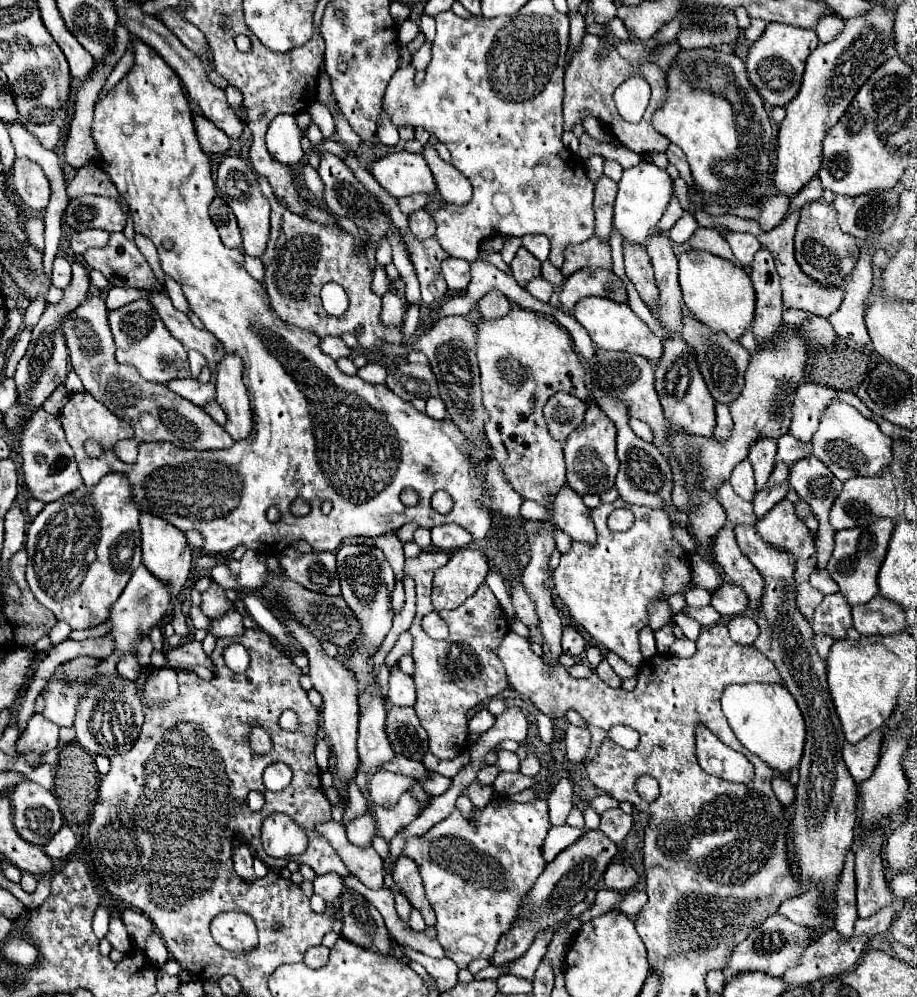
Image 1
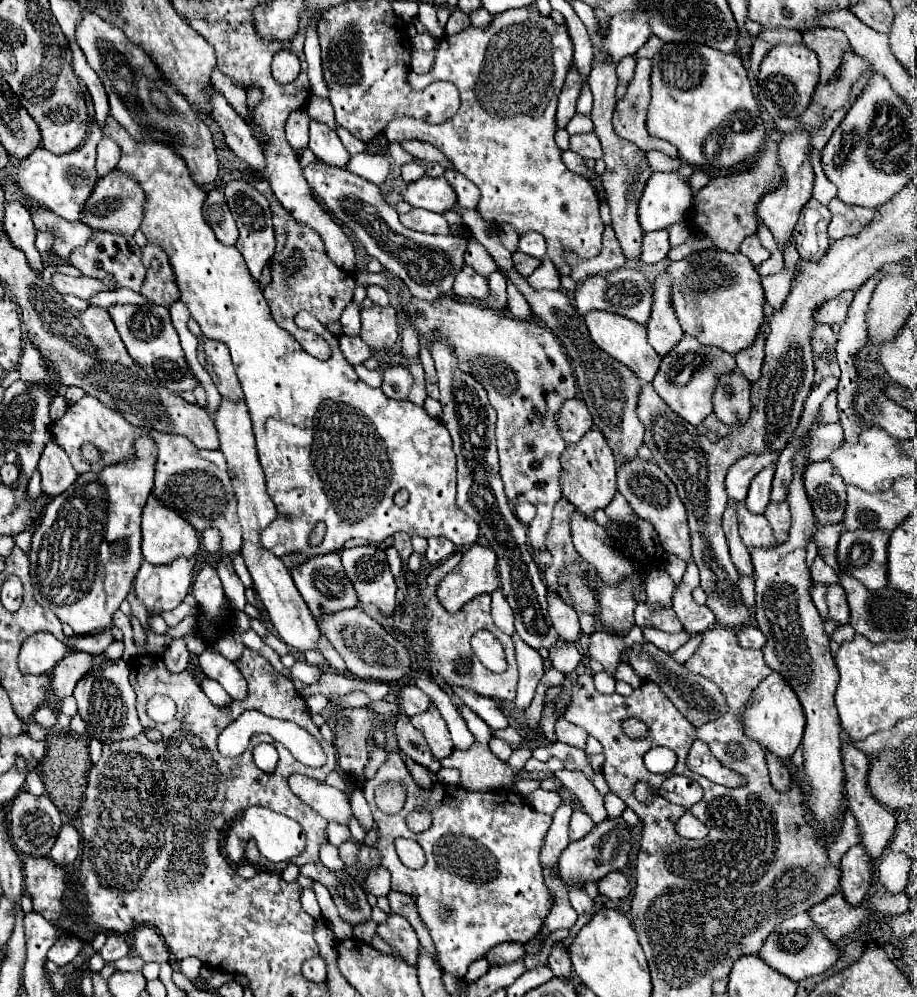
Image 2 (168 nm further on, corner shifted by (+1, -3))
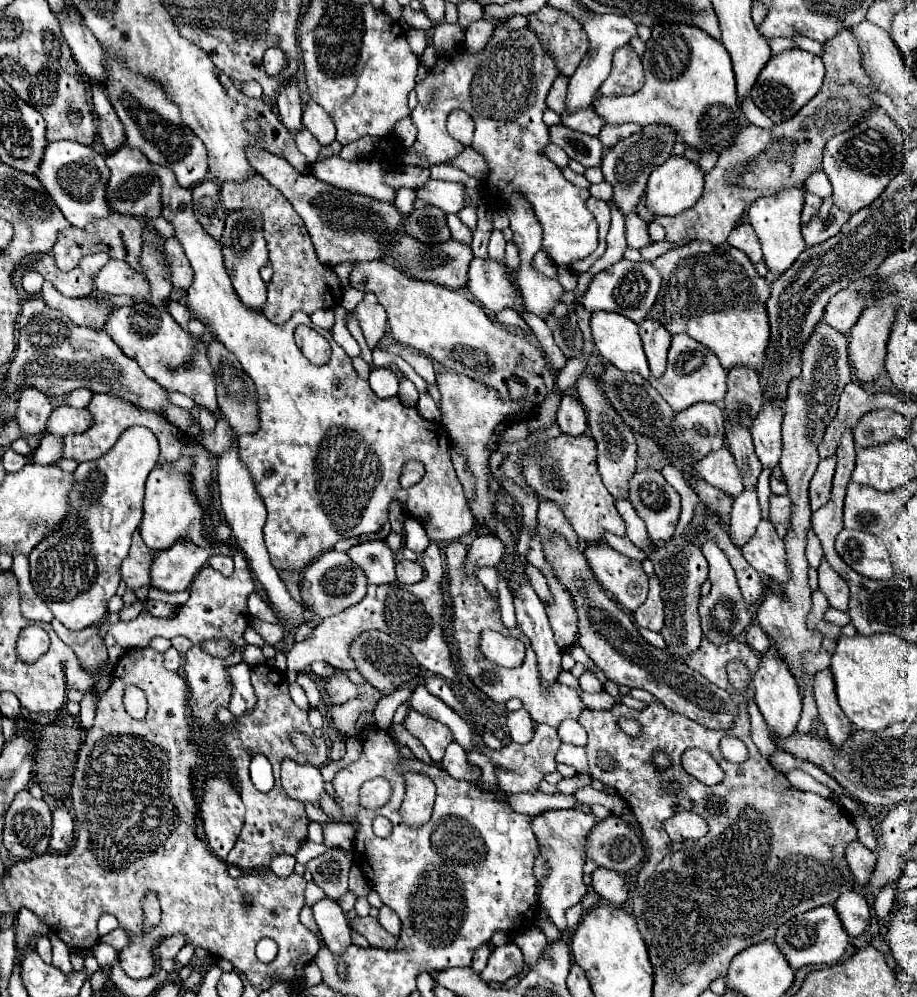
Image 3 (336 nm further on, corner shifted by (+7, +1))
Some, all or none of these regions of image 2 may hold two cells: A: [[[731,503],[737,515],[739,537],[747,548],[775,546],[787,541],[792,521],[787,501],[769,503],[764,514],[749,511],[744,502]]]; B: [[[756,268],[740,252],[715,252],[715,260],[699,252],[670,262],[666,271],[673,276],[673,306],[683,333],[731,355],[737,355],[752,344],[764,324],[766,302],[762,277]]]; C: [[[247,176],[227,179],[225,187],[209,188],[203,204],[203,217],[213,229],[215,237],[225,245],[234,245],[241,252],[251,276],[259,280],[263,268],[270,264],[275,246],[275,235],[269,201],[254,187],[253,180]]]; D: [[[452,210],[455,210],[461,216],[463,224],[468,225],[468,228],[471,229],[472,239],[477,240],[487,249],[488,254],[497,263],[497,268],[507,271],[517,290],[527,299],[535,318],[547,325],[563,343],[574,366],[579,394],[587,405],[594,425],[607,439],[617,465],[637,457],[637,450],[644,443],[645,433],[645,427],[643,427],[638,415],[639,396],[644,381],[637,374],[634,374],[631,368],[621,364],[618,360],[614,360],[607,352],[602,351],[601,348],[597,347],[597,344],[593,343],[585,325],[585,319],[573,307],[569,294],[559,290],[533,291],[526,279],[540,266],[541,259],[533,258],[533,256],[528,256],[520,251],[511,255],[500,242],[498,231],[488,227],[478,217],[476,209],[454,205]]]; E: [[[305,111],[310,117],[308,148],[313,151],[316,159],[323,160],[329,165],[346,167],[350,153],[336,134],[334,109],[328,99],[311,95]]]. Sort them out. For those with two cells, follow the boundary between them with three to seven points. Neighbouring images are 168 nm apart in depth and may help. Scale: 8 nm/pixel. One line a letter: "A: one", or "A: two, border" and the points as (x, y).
A: two, border (764, 514), (771, 529), (776, 543)
B: one
C: two, border (221, 188), (224, 200), (238, 231), (238, 237), (234, 244)
D: two, border (512, 255), (512, 266), (525, 279)
E: two, border (310, 118), (313, 117), (323, 121), (334, 129)

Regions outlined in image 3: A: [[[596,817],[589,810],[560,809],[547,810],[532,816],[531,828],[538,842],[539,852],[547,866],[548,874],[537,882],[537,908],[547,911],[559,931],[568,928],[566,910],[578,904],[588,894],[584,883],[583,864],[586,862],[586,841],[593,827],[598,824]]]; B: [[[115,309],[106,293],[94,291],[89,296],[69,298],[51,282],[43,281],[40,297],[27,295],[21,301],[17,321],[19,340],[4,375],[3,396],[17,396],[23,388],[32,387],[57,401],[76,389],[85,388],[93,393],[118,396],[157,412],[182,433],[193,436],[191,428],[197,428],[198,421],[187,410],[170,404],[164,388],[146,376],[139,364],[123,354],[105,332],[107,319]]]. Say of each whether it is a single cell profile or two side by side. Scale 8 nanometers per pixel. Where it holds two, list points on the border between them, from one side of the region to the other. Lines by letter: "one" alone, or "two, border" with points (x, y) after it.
A: one
B: two, border (40, 296), (49, 307), (61, 311), (73, 323), (91, 327), (96, 331), (104, 329)

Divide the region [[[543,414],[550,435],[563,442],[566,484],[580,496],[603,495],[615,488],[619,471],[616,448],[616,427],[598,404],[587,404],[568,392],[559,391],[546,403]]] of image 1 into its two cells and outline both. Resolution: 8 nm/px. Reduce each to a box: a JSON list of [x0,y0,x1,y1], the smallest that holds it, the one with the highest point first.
[[543,391,587,442],[563,404,619,496]]

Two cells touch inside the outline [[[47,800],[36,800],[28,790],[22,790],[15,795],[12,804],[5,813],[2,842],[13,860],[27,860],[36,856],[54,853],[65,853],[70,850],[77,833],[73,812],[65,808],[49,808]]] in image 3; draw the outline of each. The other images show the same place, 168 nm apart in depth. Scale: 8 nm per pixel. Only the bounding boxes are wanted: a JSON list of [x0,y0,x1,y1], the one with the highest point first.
[[2,790,52,860],[49,808,77,853]]

